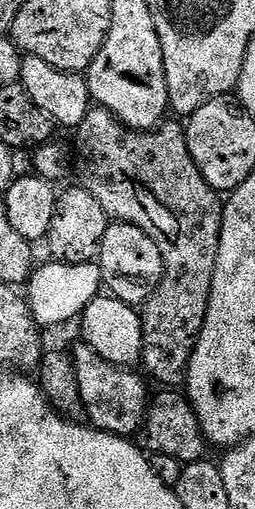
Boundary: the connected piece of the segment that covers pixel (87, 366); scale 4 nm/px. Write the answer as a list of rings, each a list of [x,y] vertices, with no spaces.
[[[77,343],[76,349],[71,349],[72,363],[76,365],[78,378],[78,394],[84,403],[84,416],[87,423],[102,432],[115,436],[132,438],[143,429],[144,418],[148,414],[150,391],[135,376],[135,371],[127,367],[106,362],[89,344]]]

